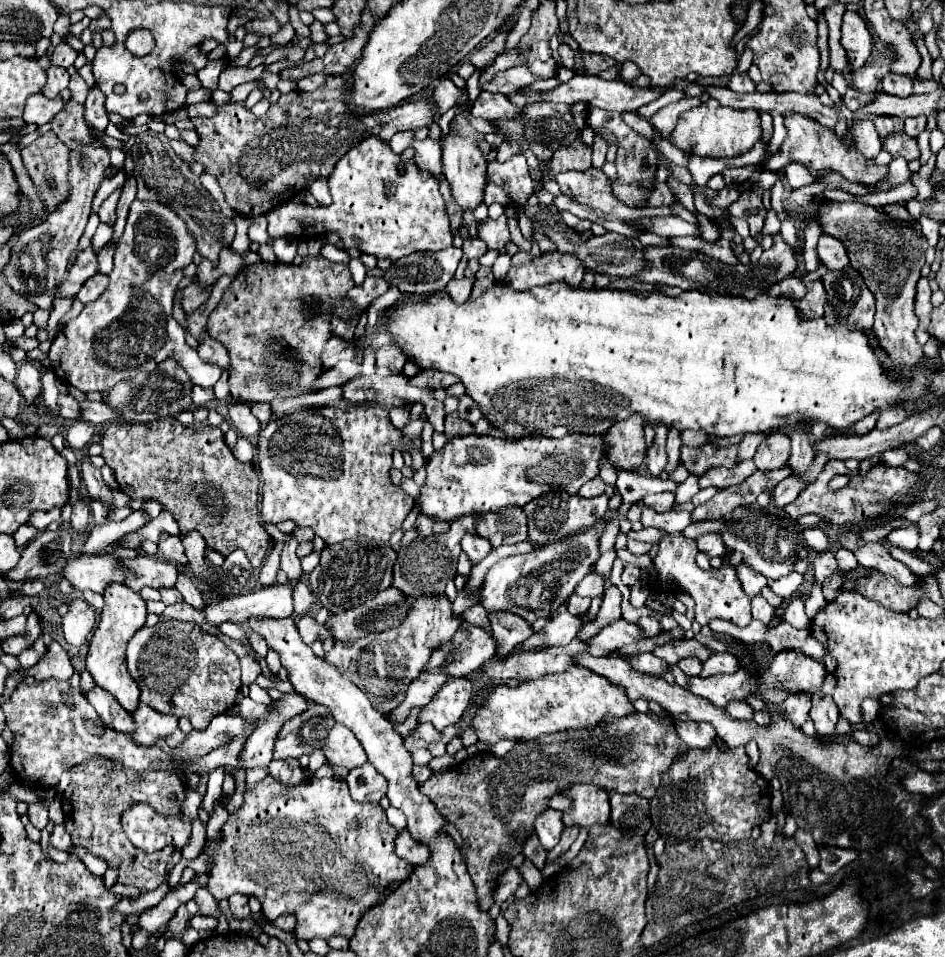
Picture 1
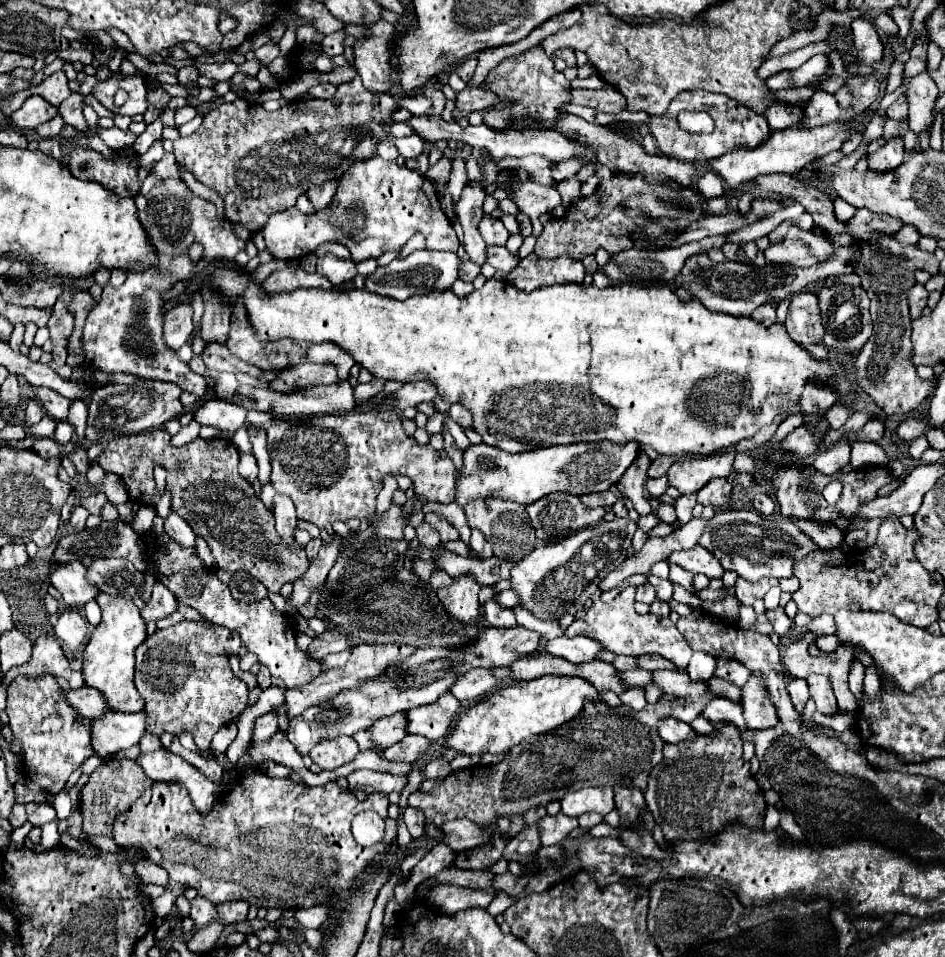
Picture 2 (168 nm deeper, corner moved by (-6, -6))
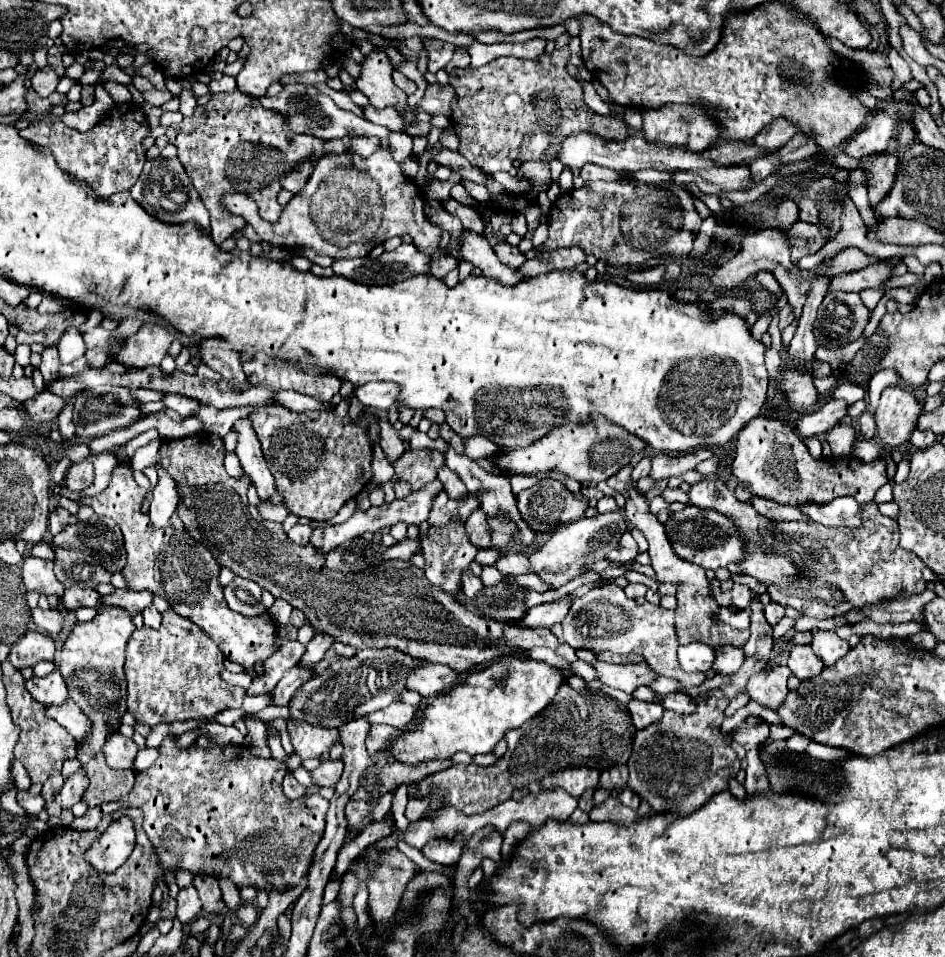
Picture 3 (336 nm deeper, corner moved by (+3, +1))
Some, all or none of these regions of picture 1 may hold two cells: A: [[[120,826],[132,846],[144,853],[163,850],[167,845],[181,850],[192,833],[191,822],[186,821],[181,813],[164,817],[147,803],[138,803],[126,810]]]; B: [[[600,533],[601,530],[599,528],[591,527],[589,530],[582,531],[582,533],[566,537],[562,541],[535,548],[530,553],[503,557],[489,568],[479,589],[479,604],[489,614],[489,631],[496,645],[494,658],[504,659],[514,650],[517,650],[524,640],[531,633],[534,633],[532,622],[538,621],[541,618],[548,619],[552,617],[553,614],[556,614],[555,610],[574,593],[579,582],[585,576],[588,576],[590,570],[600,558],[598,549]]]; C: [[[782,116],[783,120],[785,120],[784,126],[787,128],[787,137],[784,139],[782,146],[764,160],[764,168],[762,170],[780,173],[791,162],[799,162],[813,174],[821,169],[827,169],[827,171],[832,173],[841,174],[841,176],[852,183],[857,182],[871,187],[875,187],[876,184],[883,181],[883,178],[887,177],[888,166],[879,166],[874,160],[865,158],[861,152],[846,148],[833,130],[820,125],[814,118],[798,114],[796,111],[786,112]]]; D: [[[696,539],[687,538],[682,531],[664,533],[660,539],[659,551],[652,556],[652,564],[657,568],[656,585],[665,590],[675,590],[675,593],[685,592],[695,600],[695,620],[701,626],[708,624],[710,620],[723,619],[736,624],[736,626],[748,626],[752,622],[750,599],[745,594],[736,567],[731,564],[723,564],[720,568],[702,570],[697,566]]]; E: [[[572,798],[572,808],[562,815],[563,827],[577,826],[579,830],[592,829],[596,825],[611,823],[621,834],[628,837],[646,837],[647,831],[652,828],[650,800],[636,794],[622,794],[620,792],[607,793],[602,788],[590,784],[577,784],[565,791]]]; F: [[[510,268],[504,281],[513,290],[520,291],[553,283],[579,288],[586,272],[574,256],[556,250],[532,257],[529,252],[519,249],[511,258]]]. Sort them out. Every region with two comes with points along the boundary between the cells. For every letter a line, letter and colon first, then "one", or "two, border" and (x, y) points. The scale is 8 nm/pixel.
A: one
B: two, border (489, 615), (494, 612), (507, 611), (515, 613), (531, 623)
C: one
D: one
E: two, border (609, 793), (609, 808), (610, 822)
F: one

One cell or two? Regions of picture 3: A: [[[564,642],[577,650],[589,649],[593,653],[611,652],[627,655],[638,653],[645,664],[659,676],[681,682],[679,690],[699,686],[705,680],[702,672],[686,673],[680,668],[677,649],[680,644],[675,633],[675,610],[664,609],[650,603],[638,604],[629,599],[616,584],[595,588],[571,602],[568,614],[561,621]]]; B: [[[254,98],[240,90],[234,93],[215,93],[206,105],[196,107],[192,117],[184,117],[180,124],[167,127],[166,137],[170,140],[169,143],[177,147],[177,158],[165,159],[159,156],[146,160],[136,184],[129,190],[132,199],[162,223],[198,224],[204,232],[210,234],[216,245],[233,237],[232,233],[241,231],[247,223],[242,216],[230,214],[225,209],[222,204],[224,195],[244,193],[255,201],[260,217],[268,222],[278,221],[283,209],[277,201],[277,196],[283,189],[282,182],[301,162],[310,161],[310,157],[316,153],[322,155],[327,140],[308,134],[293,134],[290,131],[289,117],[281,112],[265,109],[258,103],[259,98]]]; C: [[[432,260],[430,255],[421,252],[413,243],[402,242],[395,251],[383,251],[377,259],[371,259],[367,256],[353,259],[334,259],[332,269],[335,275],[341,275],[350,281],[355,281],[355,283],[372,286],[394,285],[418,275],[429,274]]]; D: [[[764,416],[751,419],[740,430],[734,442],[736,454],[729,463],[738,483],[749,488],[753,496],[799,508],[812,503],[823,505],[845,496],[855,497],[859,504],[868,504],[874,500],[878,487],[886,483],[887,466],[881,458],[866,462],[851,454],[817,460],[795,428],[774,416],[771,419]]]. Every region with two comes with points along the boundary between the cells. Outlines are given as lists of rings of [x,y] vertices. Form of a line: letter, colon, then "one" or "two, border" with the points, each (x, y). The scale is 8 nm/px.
A: one
B: two, border (177, 157), (208, 212), (210, 234)
C: one
D: one

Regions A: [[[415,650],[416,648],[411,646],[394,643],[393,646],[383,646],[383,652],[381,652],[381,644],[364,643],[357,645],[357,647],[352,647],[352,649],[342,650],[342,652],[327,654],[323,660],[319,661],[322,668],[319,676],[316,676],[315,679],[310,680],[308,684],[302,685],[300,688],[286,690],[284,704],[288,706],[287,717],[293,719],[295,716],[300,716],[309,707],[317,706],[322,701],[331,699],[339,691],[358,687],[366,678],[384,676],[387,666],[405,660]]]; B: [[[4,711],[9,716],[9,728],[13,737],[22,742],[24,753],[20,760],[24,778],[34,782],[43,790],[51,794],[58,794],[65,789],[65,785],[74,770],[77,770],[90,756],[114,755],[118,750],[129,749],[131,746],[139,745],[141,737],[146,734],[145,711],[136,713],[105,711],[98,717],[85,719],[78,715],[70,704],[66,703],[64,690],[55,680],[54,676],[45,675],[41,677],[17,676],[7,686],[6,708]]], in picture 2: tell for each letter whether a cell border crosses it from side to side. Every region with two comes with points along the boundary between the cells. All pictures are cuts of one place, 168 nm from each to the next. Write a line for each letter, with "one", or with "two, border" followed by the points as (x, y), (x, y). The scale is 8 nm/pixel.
A: two, border (352, 649), (343, 665), (329, 667), (322, 671)
B: two, border (90, 718), (88, 720), (89, 746), (94, 754)

